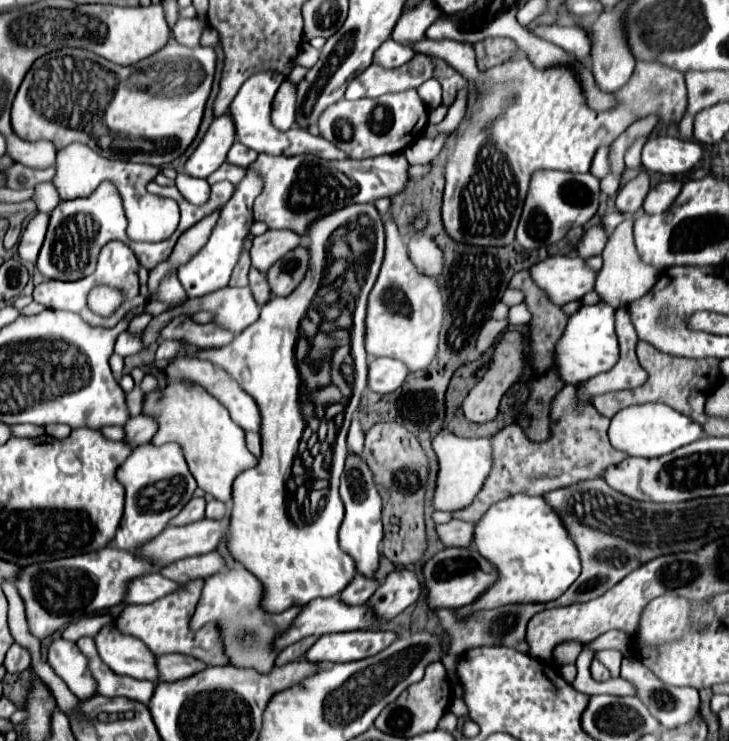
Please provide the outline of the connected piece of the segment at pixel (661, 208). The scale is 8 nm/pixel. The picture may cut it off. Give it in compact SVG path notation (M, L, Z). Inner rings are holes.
M675 178L675 180L663 180L663 182L655 184L655 186L649 190L649 194L645 196L645 200L643 200L643 210L645 210L647 214L665 212L665 210L673 204L673 200L675 200L675 196L679 194L681 186L683 186L683 182L677 180L677 178Z

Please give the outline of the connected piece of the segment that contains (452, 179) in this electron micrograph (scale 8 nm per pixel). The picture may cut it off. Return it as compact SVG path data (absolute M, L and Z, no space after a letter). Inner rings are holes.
M425 38L413 48L415 52L443 58L483 92L483 100L471 114L467 128L457 136L445 170L443 224L453 240L465 244L513 244L531 172L539 168L587 172L595 152L601 146L609 146L633 122L655 114L657 126L647 136L651 140L669 124L679 124L687 110L683 104L683 74L653 60L637 60L631 80L613 94L617 106L595 112L587 106L585 92L571 66L537 68L529 58L523 58L523 64L499 64L481 72L475 66L471 44ZM489 80L493 80L491 88L485 86Z

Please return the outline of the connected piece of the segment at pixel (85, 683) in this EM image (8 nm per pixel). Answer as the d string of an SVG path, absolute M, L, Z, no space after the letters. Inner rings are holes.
M53 640L49 646L47 662L79 700L87 700L97 694L97 684L91 676L89 660L79 652L77 644L67 640Z

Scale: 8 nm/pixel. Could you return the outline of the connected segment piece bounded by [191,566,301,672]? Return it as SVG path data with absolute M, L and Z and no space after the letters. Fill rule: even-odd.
M227 568L217 572L215 576L209 576L205 580L195 616L191 618L191 628L201 628L207 622L217 622L223 634L225 642L225 654L229 656L233 666L241 668L255 668L259 672L269 672L275 664L275 652L273 642L279 632L283 632L291 620L299 614L299 606L291 606L283 614L267 614L261 608L261 596L263 586L261 582L245 568Z

